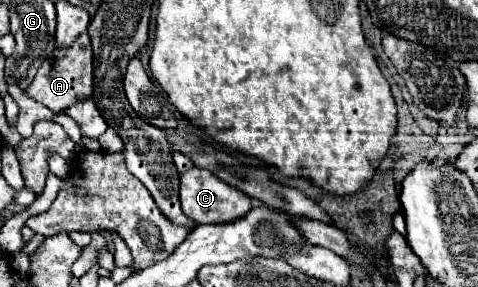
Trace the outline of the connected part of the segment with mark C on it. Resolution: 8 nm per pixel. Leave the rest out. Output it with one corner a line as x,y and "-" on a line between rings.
197,167
181,173
179,199
183,213
195,223
231,223
251,211
251,199
245,193
239,193
239,189
231,189
231,185
219,181
213,173
207,173
207,169

